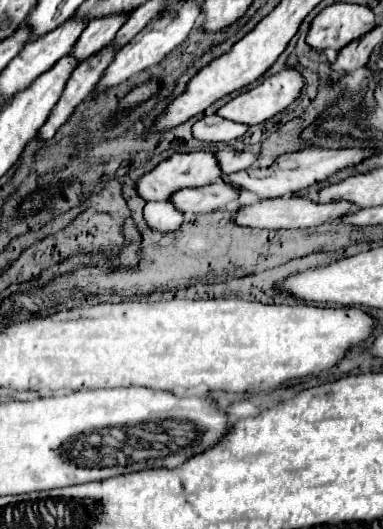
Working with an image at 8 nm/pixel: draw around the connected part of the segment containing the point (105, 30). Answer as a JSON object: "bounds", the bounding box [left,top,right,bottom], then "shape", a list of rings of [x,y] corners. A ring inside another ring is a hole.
{"bounds":[70,17,126,63],"shape":[[[102,17],[102,19],[90,21],[90,25],[78,37],[76,45],[70,49],[70,55],[78,63],[86,61],[88,57],[92,57],[100,49],[104,49],[108,45],[108,41],[112,41],[112,33],[116,33],[116,29],[120,29],[120,25],[124,21],[126,19],[120,19],[120,17],[118,19],[116,17]]]}

